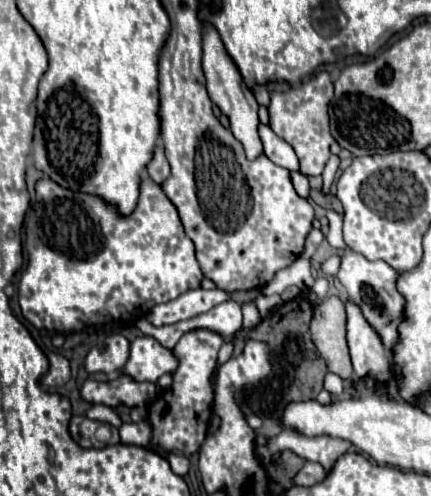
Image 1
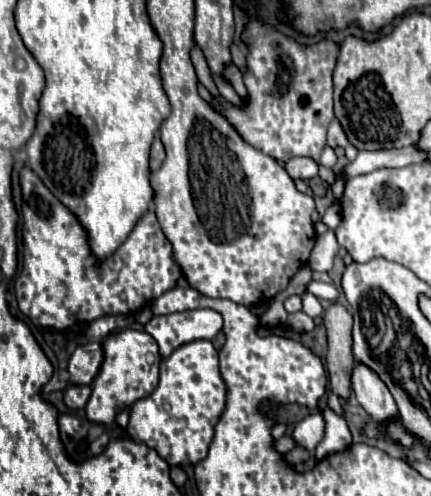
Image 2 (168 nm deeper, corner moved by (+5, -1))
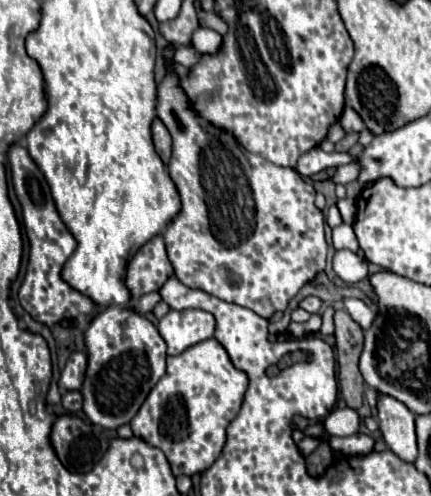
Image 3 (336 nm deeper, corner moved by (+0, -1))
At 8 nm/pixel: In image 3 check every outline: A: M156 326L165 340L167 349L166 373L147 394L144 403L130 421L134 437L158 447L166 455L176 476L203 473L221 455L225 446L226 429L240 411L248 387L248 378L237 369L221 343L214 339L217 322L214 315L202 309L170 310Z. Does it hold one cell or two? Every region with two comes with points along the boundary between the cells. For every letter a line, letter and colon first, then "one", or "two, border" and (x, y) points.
A: two, border (213, 338), (201, 340), (179, 354), (168, 356)

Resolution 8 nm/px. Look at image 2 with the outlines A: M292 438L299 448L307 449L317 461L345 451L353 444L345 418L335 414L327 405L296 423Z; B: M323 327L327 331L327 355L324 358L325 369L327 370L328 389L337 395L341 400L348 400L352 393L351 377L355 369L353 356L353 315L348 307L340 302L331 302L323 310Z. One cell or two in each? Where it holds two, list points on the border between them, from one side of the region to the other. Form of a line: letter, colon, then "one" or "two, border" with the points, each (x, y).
A: two, border (320, 410), (324, 420), (324, 431), (323, 436), (312, 453)
B: one

